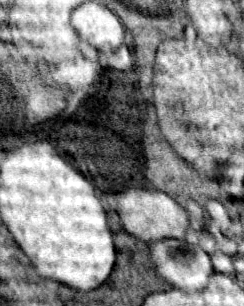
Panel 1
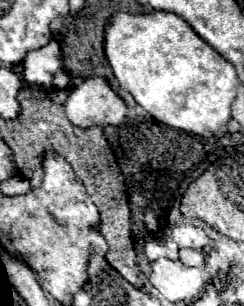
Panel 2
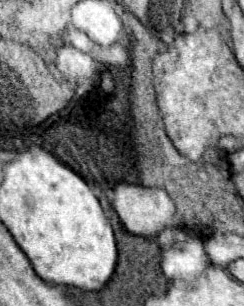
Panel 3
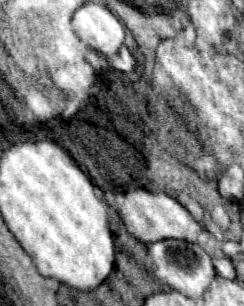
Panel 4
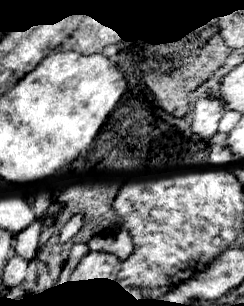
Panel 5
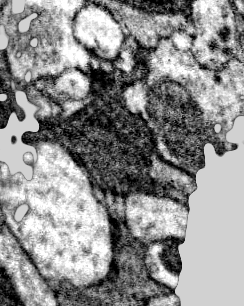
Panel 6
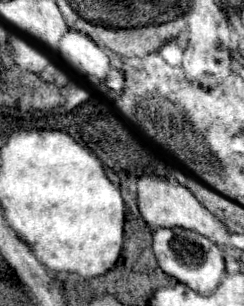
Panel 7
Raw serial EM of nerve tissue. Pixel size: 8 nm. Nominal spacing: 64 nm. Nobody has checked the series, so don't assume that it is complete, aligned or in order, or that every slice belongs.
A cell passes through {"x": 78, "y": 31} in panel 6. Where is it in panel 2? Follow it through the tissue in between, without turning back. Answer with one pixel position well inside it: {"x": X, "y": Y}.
{"x": 178, "y": 282}

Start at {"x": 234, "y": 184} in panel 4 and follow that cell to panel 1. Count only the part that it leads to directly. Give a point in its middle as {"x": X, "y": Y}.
{"x": 234, "y": 175}

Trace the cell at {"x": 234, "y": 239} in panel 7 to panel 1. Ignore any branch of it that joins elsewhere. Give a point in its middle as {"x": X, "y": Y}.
{"x": 201, "y": 239}

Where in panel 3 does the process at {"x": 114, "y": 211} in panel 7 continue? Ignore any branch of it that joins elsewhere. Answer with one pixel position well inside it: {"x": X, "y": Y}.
{"x": 55, "y": 218}

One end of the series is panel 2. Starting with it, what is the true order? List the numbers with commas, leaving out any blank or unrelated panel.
2, 3, 5, 1, 4, 6, 7

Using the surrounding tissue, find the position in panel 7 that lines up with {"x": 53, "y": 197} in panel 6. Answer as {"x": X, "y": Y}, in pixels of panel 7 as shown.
{"x": 60, "y": 187}

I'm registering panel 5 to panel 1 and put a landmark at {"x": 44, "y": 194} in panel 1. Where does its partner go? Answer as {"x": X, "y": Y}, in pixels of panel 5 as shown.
{"x": 77, "y": 97}

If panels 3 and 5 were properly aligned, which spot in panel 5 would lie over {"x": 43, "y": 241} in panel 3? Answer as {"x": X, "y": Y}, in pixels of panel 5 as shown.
{"x": 30, "y": 103}

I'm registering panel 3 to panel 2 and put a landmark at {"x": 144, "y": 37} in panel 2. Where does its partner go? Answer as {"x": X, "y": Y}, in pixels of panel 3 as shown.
{"x": 76, "y": 262}

